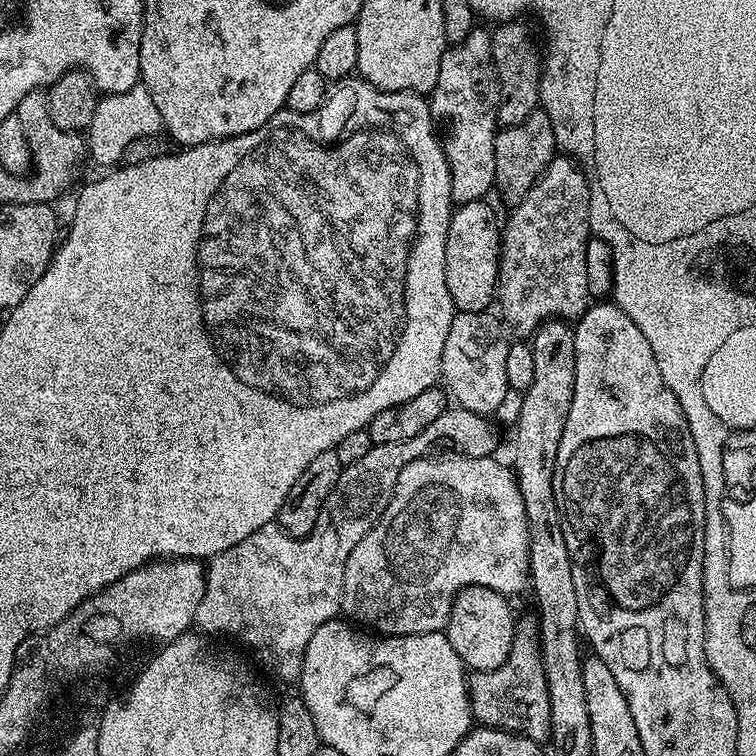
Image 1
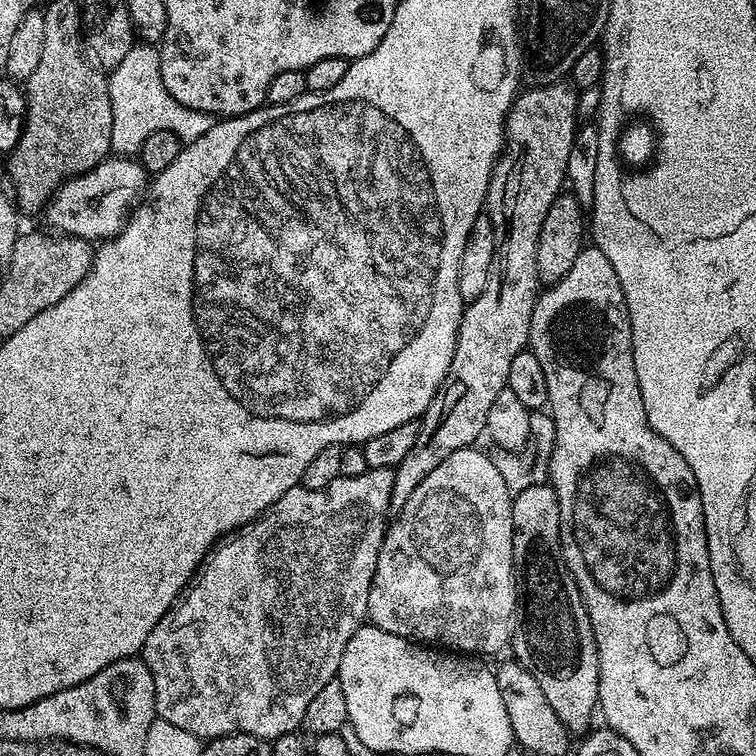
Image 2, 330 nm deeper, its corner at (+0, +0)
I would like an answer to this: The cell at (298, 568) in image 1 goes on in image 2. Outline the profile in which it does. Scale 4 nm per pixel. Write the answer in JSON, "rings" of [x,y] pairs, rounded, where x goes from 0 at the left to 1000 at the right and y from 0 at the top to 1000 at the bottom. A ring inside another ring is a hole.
{"rings":[[[488,619],[485,624],[474,627],[474,632],[448,630],[426,648],[393,643],[373,653],[373,659],[368,659],[368,664],[362,664],[343,688],[316,700],[306,712],[287,718],[271,739],[267,755],[253,769],[251,776],[239,787],[226,811],[216,815],[204,828],[204,833],[198,833],[190,851],[188,872],[204,897],[208,948],[226,955],[229,960],[237,960],[241,966],[251,966],[251,971],[263,974],[270,981],[286,979],[291,974],[308,974],[311,968],[323,968],[344,979],[364,981],[370,974],[390,970],[390,963],[396,964],[402,954],[405,934],[427,917],[423,914],[434,903],[444,899],[444,886],[458,849],[483,824],[487,782],[511,702],[511,688],[507,688],[507,683],[515,681],[513,669],[520,646],[521,623],[516,619]]]}

